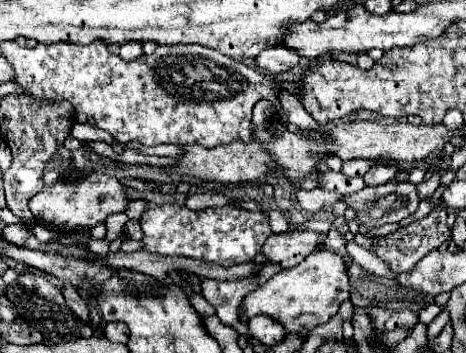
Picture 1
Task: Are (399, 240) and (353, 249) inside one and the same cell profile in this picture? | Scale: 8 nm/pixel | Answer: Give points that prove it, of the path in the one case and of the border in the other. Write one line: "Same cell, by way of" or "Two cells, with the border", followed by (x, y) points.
Two cells, with the border (354, 241), (357, 245), (368, 249), (368, 251), (381, 257), (386, 263), (389, 263), (391, 270), (397, 274)

